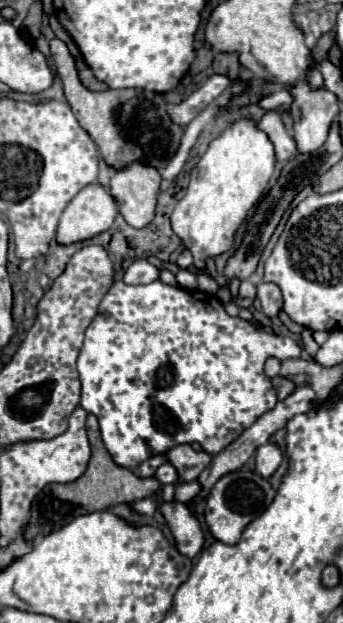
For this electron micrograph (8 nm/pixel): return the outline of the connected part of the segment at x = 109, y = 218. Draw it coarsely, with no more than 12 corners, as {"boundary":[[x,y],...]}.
{"boundary":[[102,184],[84,186],[58,222],[58,242],[106,232],[118,214]]}

